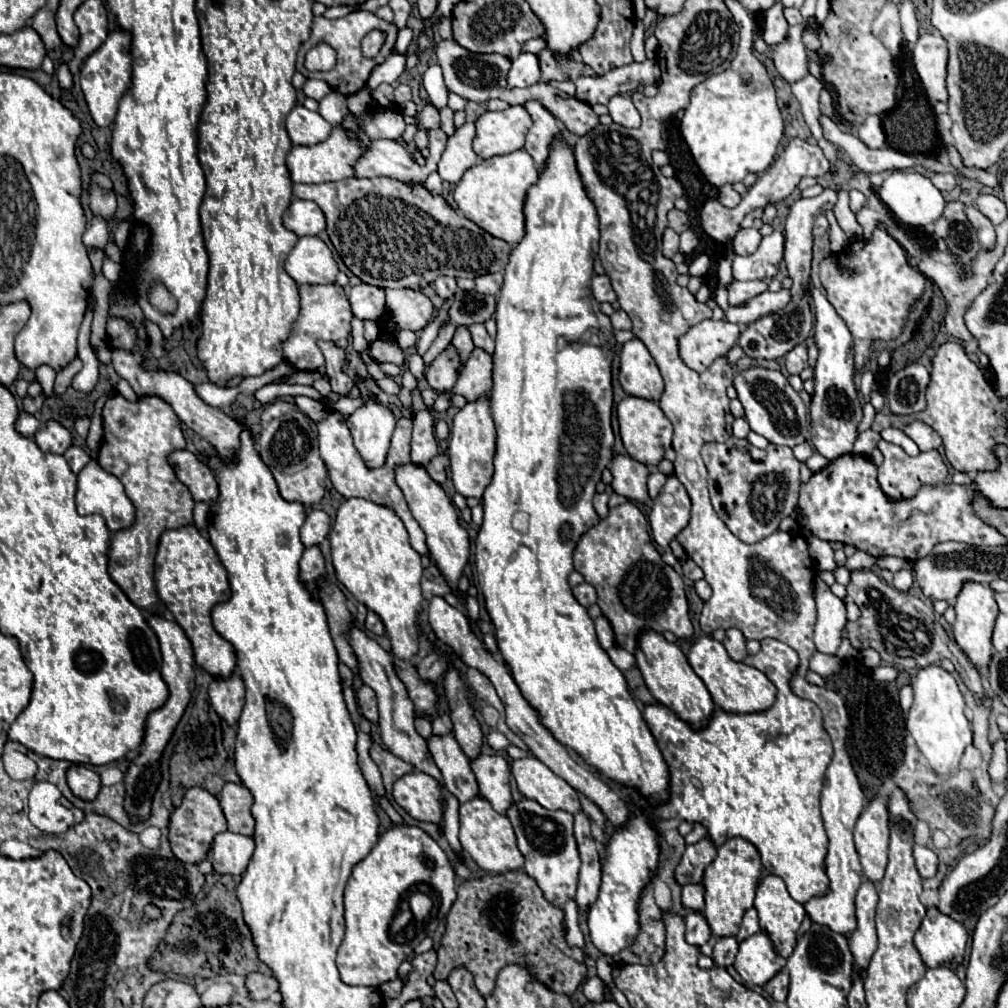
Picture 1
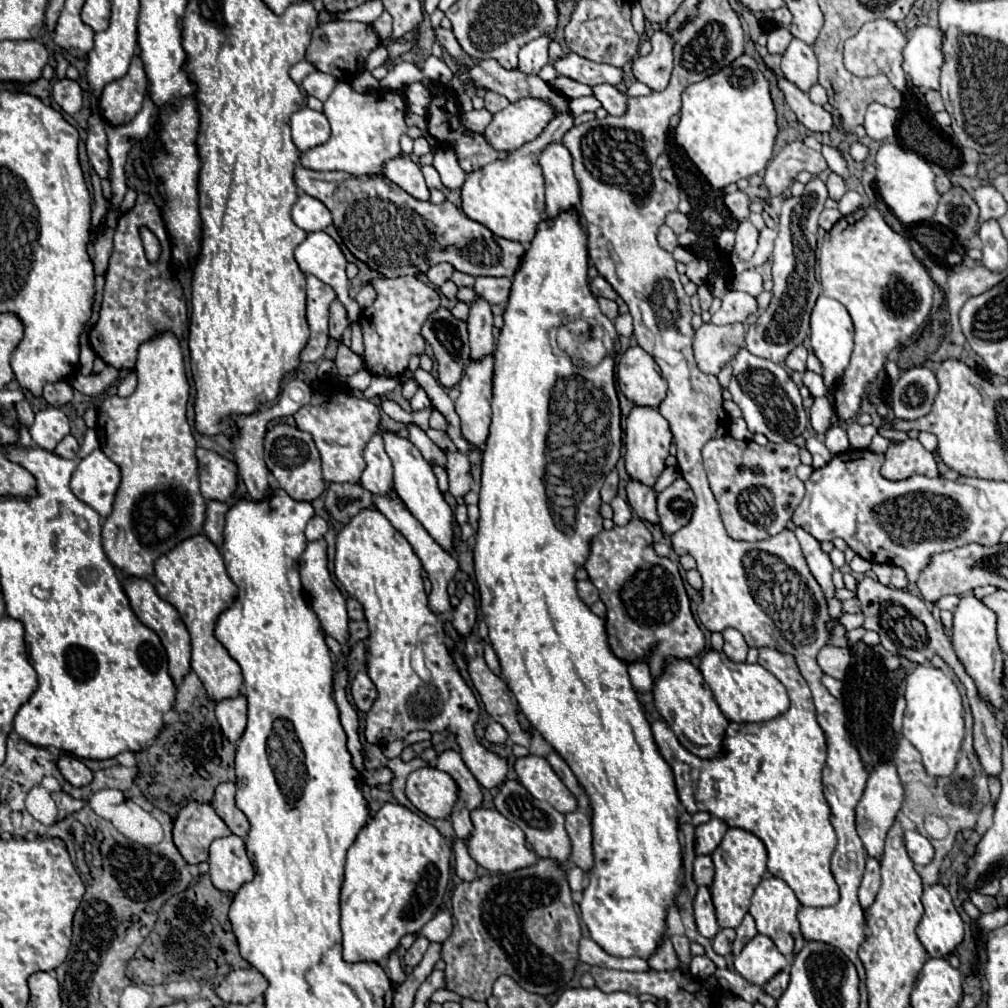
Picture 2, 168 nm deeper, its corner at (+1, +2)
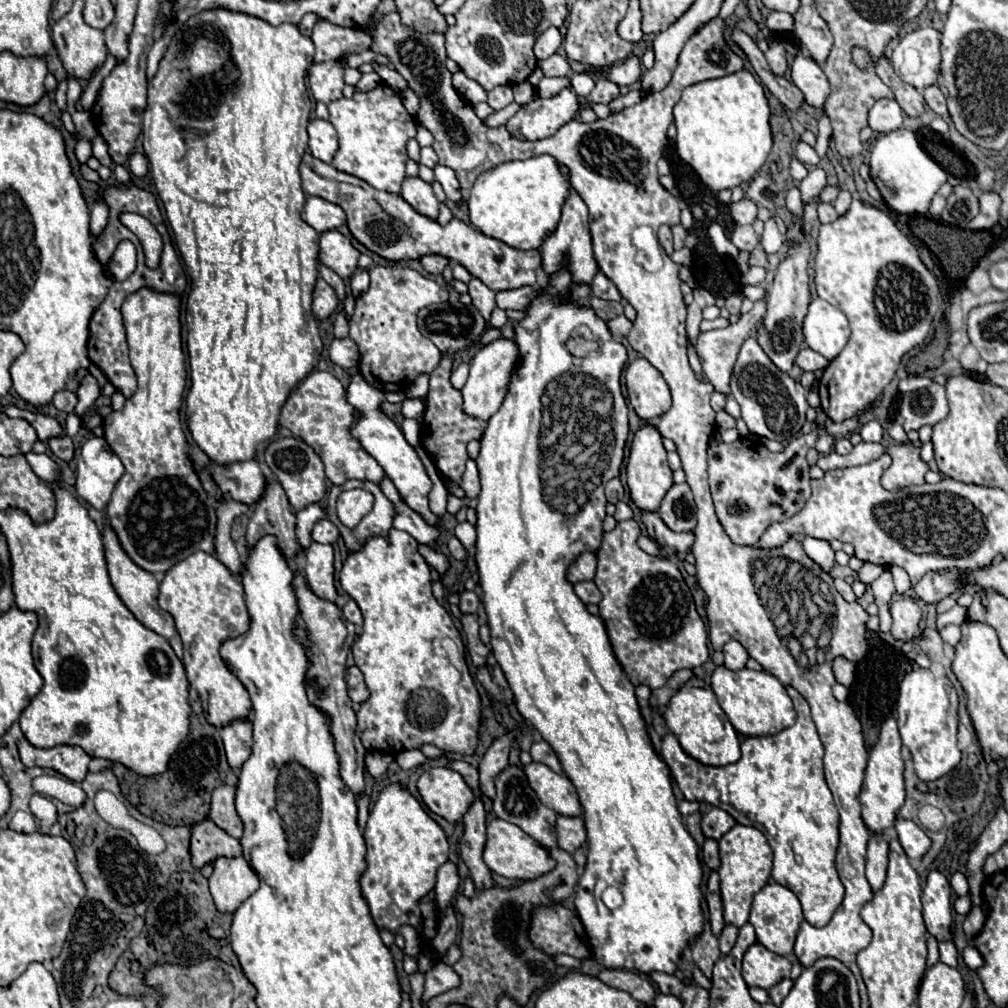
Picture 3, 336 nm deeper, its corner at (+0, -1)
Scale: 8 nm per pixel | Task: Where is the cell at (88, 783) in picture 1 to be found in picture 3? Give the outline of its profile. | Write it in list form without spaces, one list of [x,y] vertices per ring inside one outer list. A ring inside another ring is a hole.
[[[27,740],[19,742],[21,762],[25,766],[53,768],[73,782],[83,782],[87,776],[87,766],[91,758],[77,746],[55,746],[55,748],[35,748]]]

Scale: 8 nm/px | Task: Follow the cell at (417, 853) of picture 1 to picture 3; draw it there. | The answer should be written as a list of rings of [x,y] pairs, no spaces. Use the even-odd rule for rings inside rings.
[[[391,784],[379,794],[363,830],[363,838],[367,844],[367,868],[363,870],[359,884],[375,926],[397,932],[407,924],[421,932],[423,914],[417,904],[435,888],[437,868],[447,862],[449,856],[449,844],[443,828],[405,788]]]

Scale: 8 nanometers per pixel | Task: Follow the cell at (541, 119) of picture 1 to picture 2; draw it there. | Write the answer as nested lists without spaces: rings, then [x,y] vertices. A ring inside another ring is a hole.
[[[562,143],[548,145],[540,155],[546,179],[546,217],[556,219],[564,211],[578,209],[580,187],[572,171],[572,159]]]

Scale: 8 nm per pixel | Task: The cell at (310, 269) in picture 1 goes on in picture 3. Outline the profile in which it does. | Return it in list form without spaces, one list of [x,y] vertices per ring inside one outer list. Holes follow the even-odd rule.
[[[329,230],[319,236],[319,264],[327,266],[343,280],[351,278],[357,270],[357,258],[359,252],[337,230]]]

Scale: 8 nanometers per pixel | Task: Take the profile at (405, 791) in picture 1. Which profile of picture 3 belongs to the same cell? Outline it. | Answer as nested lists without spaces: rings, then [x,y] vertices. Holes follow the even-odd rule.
[[[431,768],[417,780],[417,790],[425,806],[445,818],[447,822],[459,822],[473,802],[473,792],[451,768]]]

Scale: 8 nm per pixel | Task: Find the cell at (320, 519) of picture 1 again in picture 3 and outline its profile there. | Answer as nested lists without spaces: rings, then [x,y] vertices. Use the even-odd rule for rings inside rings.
[[[327,518],[319,520],[313,528],[313,540],[321,542],[321,544],[333,544],[339,536],[339,530],[335,524],[331,524]]]

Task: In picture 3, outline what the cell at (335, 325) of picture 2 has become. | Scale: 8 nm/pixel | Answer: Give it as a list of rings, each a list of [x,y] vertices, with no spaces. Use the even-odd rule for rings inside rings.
[[[321,266],[319,272],[321,272],[321,278],[323,278],[323,280],[337,292],[337,298],[343,302],[343,300],[347,298],[347,296],[345,296],[345,282],[343,282],[335,272],[331,272],[331,270],[325,268],[325,266]]]

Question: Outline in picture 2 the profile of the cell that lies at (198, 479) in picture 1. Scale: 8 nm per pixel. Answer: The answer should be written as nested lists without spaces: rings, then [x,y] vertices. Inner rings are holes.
[[[196,449],[200,463],[200,493],[206,501],[216,499],[224,503],[234,503],[234,493],[238,489],[238,469],[236,463],[224,459],[216,451]]]

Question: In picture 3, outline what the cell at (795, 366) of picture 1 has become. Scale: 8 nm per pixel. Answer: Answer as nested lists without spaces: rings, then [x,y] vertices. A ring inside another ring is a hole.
[[[803,348],[797,358],[795,358],[795,366],[799,366],[801,370],[805,372],[813,372],[813,370],[819,370],[819,368],[825,368],[829,364],[829,360],[825,360],[821,354],[813,352],[811,348]]]

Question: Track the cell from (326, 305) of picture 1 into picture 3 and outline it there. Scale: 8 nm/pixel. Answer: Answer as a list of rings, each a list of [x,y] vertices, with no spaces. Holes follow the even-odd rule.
[[[319,276],[315,290],[313,290],[313,316],[317,318],[317,322],[323,322],[329,318],[329,314],[335,312],[339,300],[335,296],[335,290]]]

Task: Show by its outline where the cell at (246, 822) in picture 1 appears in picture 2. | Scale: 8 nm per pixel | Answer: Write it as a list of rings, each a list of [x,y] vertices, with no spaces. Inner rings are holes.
[[[220,783],[216,787],[216,793],[214,793],[214,799],[212,799],[210,805],[218,813],[218,817],[230,827],[230,831],[244,839],[248,835],[250,823],[248,823],[246,815],[236,807],[234,793],[236,793],[236,785],[234,783]]]

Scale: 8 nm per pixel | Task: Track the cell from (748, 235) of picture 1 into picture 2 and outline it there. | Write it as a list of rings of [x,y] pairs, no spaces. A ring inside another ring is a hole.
[[[742,221],[736,229],[736,243],[734,243],[734,255],[742,261],[748,261],[758,245],[758,229],[750,221]]]

